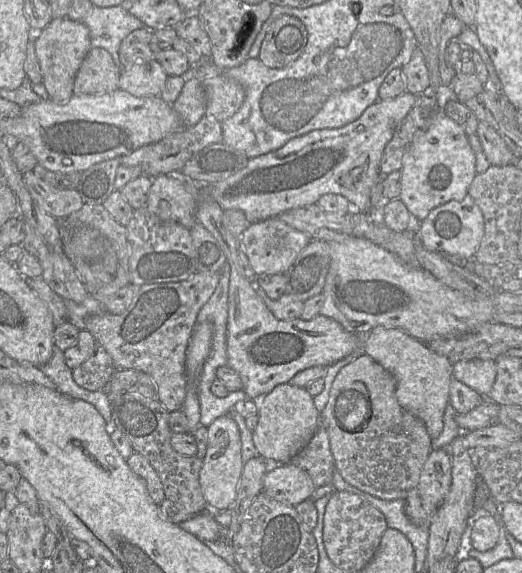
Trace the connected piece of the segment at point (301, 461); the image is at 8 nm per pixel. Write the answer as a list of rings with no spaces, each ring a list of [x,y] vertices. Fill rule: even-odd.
[[[320,426],[309,443],[287,464],[307,472],[316,488],[332,484],[336,467],[326,429]]]

